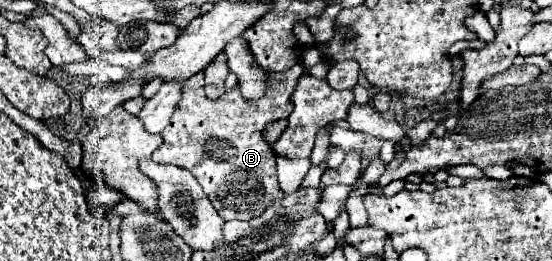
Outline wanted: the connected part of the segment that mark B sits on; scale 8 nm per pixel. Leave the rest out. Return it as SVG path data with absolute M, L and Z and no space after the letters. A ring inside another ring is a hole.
M294 65L282 73L268 73L270 89L264 99L254 103L244 101L238 87L226 91L216 101L210 101L204 95L202 73L196 73L184 83L182 97L164 129L164 143L152 153L152 159L156 163L172 163L188 169L204 187L204 193L224 221L262 215L274 201L284 197L276 177L276 157L272 147L264 141L262 129L292 113L294 105L290 97L302 73L302 65Z

